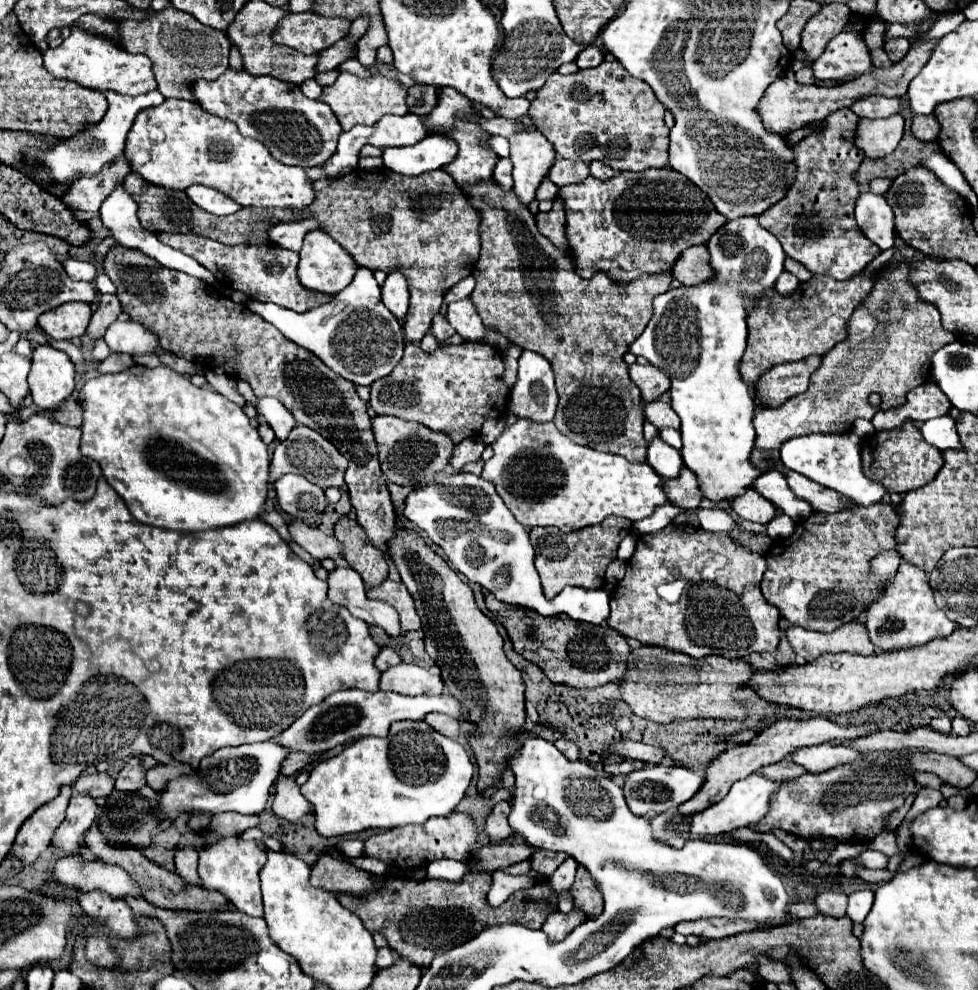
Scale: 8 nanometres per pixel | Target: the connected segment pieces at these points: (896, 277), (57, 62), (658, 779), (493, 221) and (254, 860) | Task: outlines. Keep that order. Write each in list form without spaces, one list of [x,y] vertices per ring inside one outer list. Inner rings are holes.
[[[889,261],[883,273],[879,273],[871,293],[853,311],[847,323],[847,337],[821,357],[819,369],[811,373],[809,389],[787,399],[781,407],[759,409],[755,413],[755,451],[771,459],[779,453],[781,445],[793,437],[849,433],[855,419],[873,419],[879,409],[903,405],[907,391],[927,381],[931,353],[957,337],[941,327],[937,307],[921,299],[909,275],[911,267],[907,267],[907,263]],[[871,393],[881,395],[879,407],[869,405]]]
[[[77,25],[71,27],[71,35],[55,49],[47,49],[43,53],[45,69],[59,79],[73,81],[81,87],[97,89],[97,91],[115,91],[127,95],[141,95],[157,89],[157,81],[153,75],[153,63],[143,53],[129,53],[117,41],[89,33]]]
[[[653,765],[649,769],[641,769],[641,771],[633,771],[627,775],[627,781],[623,785],[623,793],[627,799],[629,809],[635,815],[659,815],[665,813],[669,809],[679,807],[681,803],[689,801],[705,783],[705,775],[691,771],[687,767],[679,767],[679,765]]]
[[[487,181],[487,185],[475,185],[475,197],[469,199],[481,213],[481,257],[473,271],[477,285],[471,293],[471,299],[479,317],[483,319],[483,325],[499,329],[513,345],[537,351],[551,361],[559,393],[559,405],[553,423],[565,437],[597,451],[623,455],[631,463],[645,461],[647,443],[643,439],[645,415],[641,393],[627,377],[627,363],[623,361],[623,355],[627,345],[635,341],[635,337],[639,337],[639,333],[643,333],[647,327],[647,321],[651,319],[651,301],[655,295],[669,289],[673,281],[671,273],[641,275],[625,285],[613,281],[603,271],[595,271],[591,279],[583,279],[575,271],[571,257],[559,251],[547,237],[539,233],[535,217],[525,205],[515,201],[515,193],[501,193],[495,181]]]
[[[187,827],[183,839],[197,839],[195,849],[199,853],[199,877],[201,887],[207,891],[219,891],[233,903],[239,911],[261,917],[263,903],[259,891],[259,869],[267,861],[267,851],[261,849],[255,841],[245,841],[241,837],[211,837],[209,833],[197,833]]]

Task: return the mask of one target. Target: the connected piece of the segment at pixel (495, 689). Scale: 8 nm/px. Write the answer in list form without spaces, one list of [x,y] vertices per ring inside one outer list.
[[[405,527],[395,529],[389,541],[389,559],[415,599],[425,633],[425,651],[441,669],[449,693],[467,705],[469,719],[477,727],[469,743],[479,765],[479,791],[487,791],[501,781],[501,771],[507,767],[507,747],[503,741],[525,725],[525,685],[521,673],[505,657],[503,639],[495,623],[477,607],[469,585],[459,579],[423,537]]]

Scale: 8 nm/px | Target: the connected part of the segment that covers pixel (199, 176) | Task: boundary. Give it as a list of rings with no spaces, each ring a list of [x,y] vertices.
[[[165,99],[157,107],[147,107],[137,115],[137,121],[133,123],[129,135],[127,135],[127,147],[125,157],[131,165],[131,171],[141,175],[145,181],[173,189],[183,191],[195,183],[207,185],[211,189],[217,189],[229,199],[235,199],[235,203],[243,207],[293,207],[293,205],[309,205],[313,201],[313,189],[311,179],[305,177],[303,167],[289,167],[271,157],[267,147],[263,147],[257,139],[243,137],[235,123],[227,119],[219,119],[207,111],[203,111],[195,101],[185,99]]]

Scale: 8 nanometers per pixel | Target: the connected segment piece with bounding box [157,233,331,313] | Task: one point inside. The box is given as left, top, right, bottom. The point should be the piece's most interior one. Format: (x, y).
(264, 272)

